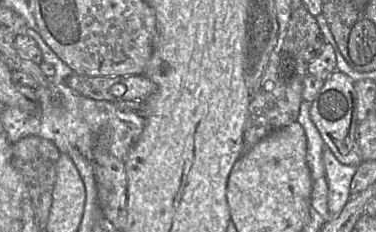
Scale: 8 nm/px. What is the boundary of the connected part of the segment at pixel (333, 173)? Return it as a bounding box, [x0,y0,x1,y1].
[322,144,357,216]

